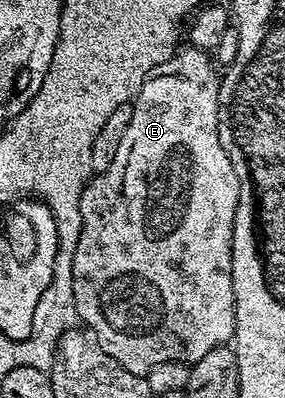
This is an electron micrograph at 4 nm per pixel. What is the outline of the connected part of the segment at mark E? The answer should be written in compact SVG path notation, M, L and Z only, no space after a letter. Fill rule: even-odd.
M189 45L175 50L174 56L152 69L138 91L132 103L132 121L128 121L128 129L120 140L120 149L116 149L116 157L112 157L112 165L108 169L97 172L87 183L80 197L80 237L76 241L76 249L72 257L72 297L78 310L79 320L98 338L100 349L112 357L128 373L147 375L156 365L164 365L164 361L189 363L193 365L200 357L212 353L212 349L227 346L234 338L234 290L232 289L232 233L236 205L240 197L240 181L236 177L236 169L232 169L232 161L228 161L228 153L224 153L224 145L220 145L218 132L218 85L220 71L215 60L205 51Z

